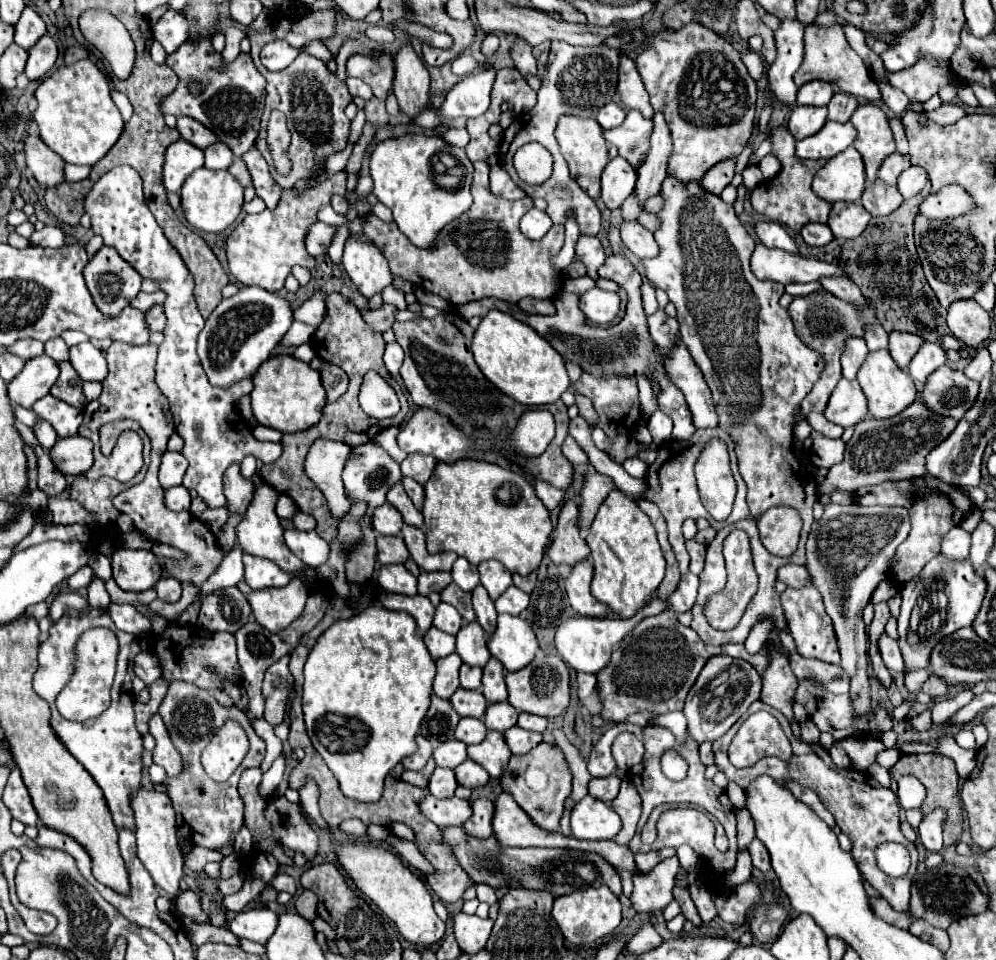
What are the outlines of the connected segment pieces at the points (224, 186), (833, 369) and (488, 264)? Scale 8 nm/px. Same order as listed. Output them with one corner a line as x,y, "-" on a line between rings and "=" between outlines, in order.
205,167
193,171
181,189
181,205
185,219
199,231
221,233
225,231
239,215
243,205
243,187
229,171
209,171
=
819,291
819,293
805,295
805,297
795,297
793,303
789,305
789,315
791,315
793,323
795,323
797,337
809,339
807,345
825,355
825,367
819,381
813,385
811,393
801,401
801,413
803,415
809,415
811,411
823,413
825,407
827,407
827,401
829,401
829,397
831,397
831,393
833,393
833,389
837,385
837,381
841,379
839,357
843,353
843,347
845,347
845,337
851,337
851,335
863,337
863,327
861,327
861,323
857,319
857,309
855,309
855,305
845,303
845,301
837,299
835,295
831,295
827,291
=
477,161
473,167
471,209
447,223
431,249
415,247
395,223
383,223
373,213
361,217
363,235
383,251
393,275
411,281
415,287
441,295
451,305
461,305
483,297
497,297
507,303
517,303
523,297
551,299
557,293
559,275
553,267
553,257
563,247
563,227
553,225
539,241
525,237
519,231
519,219
529,211
531,199
523,197
519,201
507,201
495,197
489,191
489,165

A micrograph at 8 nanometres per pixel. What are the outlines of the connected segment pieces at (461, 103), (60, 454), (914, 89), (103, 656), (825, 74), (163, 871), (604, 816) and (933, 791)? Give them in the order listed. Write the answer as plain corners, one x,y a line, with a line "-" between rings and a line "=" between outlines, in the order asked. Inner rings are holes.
483,69
479,73
467,75
459,81
451,93
445,97
439,109
425,109
413,119
413,125
421,129
435,129
447,119
457,117
479,117
489,109
489,95
495,81
495,69
=
73,435
67,439
57,439
53,445
51,459
57,469
61,469
63,475
81,475
93,465
91,455
93,443
81,435
=
917,61
903,71
887,73
887,81
893,87
901,89
911,101
925,103
937,93
941,85
947,83
947,69
933,67
927,61
=
93,627
79,637
75,645
75,663
73,663
71,679
55,699
55,705
61,715
73,721
85,721
101,715
109,707
109,701
111,701
109,689
115,677
117,653
119,653
119,641
111,629
=
813,25
805,27
805,61
803,61
803,67
795,73
795,85
801,87
813,79
825,79
825,81
837,85
841,91
855,95
855,97
863,97
867,101
881,99
877,83
871,81
871,75
869,75
863,59
849,47
841,25
833,25
829,29
819,29
-
871,91
873,91
873,99
871,99
=
139,787
131,795
131,807
135,813
135,831
137,831
137,857
151,873
155,885
167,891
171,897
179,893
179,881
183,877
183,855
177,843
177,825
175,825
175,809
171,799
161,791
147,791
=
587,795
571,811
571,833
583,841
613,839
621,829
619,815
611,805
=
939,753
937,755
903,755
889,769
889,773
891,773
891,779
895,779
895,781
899,781
905,775
913,775
927,787
927,799
921,805
921,813
929,815
929,813
933,813
933,809
941,807
949,817
945,821
945,825
943,825
943,833
947,837
945,845
957,843
959,835
961,835
961,811
963,811
963,805
961,805
961,799
959,799
959,775
957,775
955,763
949,757
943,757

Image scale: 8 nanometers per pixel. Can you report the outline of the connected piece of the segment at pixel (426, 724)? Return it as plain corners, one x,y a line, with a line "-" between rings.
431,695
431,707
421,721
421,735
431,741
449,741
453,739
459,719
461,717
451,707
451,701

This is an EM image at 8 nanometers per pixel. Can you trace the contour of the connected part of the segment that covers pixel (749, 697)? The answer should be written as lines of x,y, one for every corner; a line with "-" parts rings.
727,655
711,657
701,669
685,701
683,713
687,719
689,737
697,745
723,737
733,727
733,723
747,713
749,705
759,699
759,693
761,693
761,675
755,671
751,663

